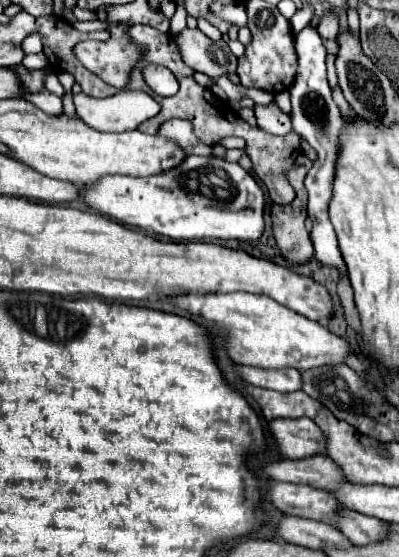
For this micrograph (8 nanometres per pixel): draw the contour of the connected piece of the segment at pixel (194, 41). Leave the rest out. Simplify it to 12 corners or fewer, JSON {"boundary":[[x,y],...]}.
{"boundary":[[200,30],[176,36],[184,62],[212,80],[236,72],[224,40]]}

